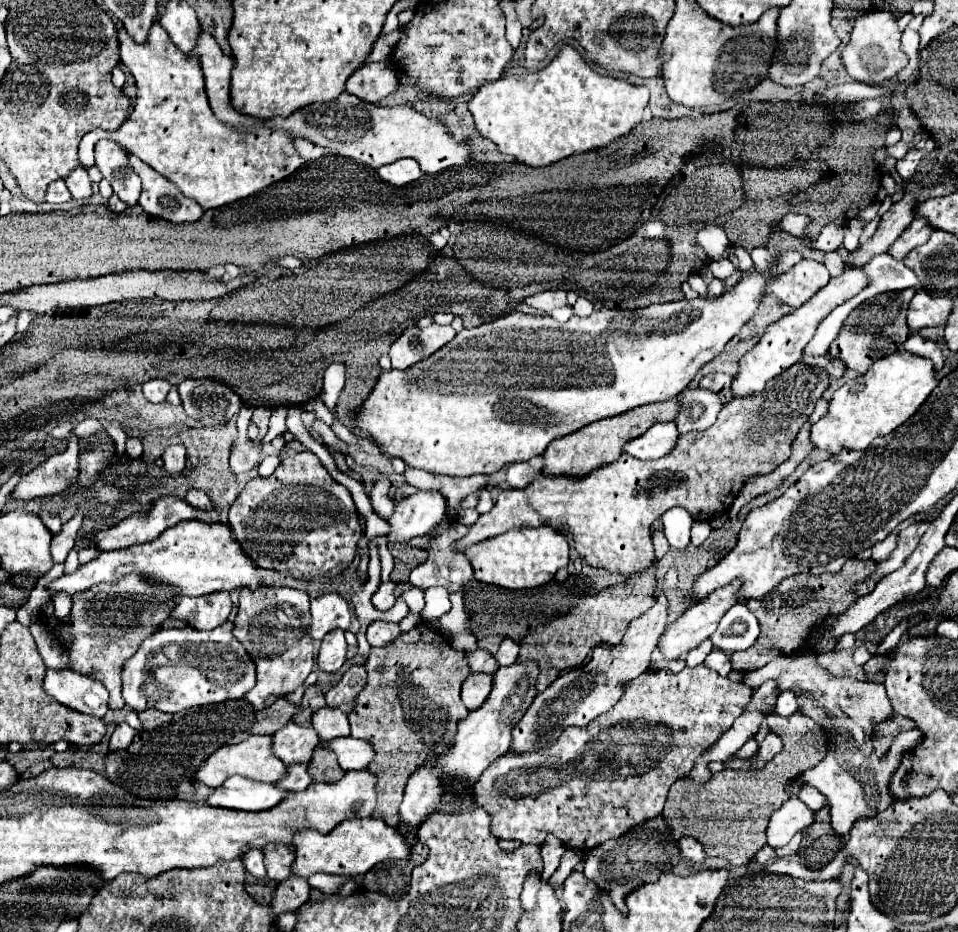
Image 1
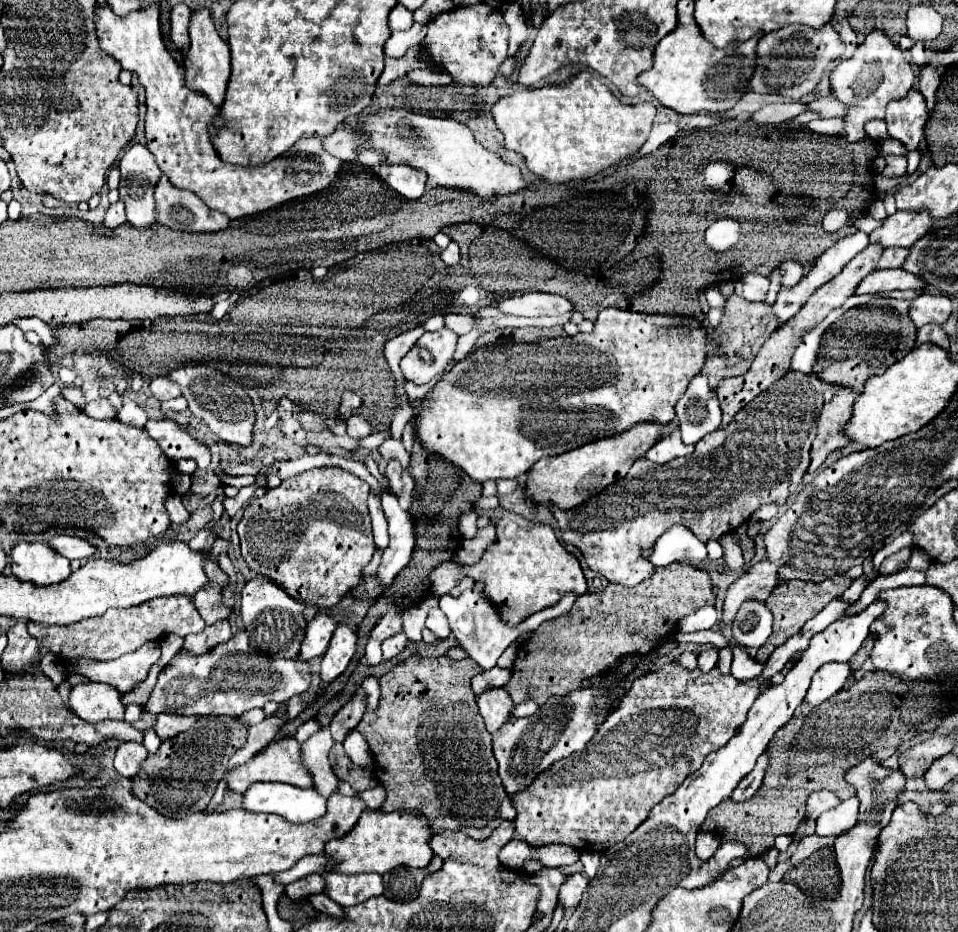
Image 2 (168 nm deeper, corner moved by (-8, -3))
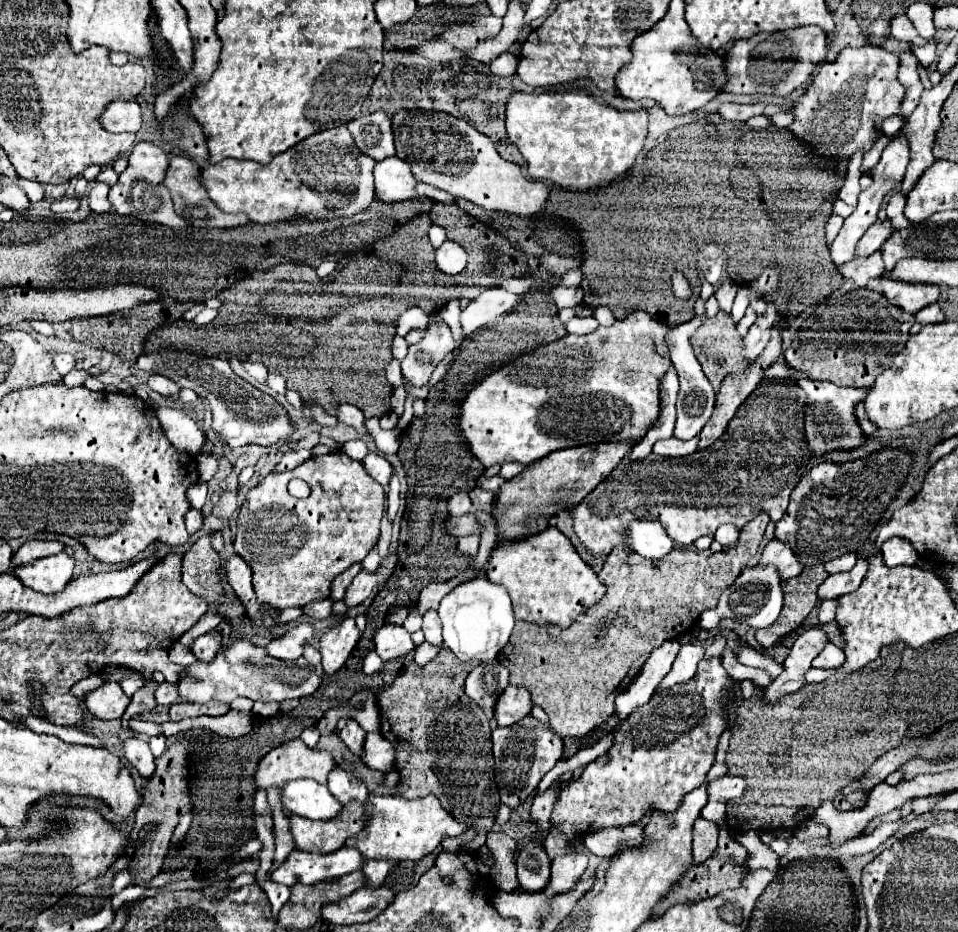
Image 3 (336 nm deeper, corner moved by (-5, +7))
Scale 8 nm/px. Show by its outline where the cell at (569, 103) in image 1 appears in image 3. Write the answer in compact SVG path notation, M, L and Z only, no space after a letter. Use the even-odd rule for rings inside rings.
M583 89L577 91L559 91L559 93L523 93L513 91L505 103L507 115L507 135L513 145L519 147L521 155L529 165L529 177L551 181L555 185L567 189L595 189L601 181L615 181L627 169L635 165L637 155L643 149L643 141L647 137L647 111L619 111L607 105L603 99L599 101L595 95L589 95Z

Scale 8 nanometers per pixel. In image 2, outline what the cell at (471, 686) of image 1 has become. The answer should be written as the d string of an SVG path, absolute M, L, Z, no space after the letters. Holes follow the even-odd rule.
M490 689L478 697L478 707L480 707L480 715L486 721L486 729L494 733L504 723L510 721L510 711L514 707L514 701L504 689Z

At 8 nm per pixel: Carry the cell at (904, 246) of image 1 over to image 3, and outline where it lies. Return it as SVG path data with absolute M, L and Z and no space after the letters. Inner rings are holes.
M875 251L873 255L869 257L855 257L853 261L841 265L841 275L851 279L855 285L859 287L865 287L869 279L873 277L879 277L883 273L885 265L883 265L883 253L881 251Z

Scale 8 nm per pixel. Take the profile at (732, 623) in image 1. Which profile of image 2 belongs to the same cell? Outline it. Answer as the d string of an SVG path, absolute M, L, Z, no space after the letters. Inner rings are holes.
M746 599L732 623L734 641L750 651L760 649L772 633L774 617L764 601Z

